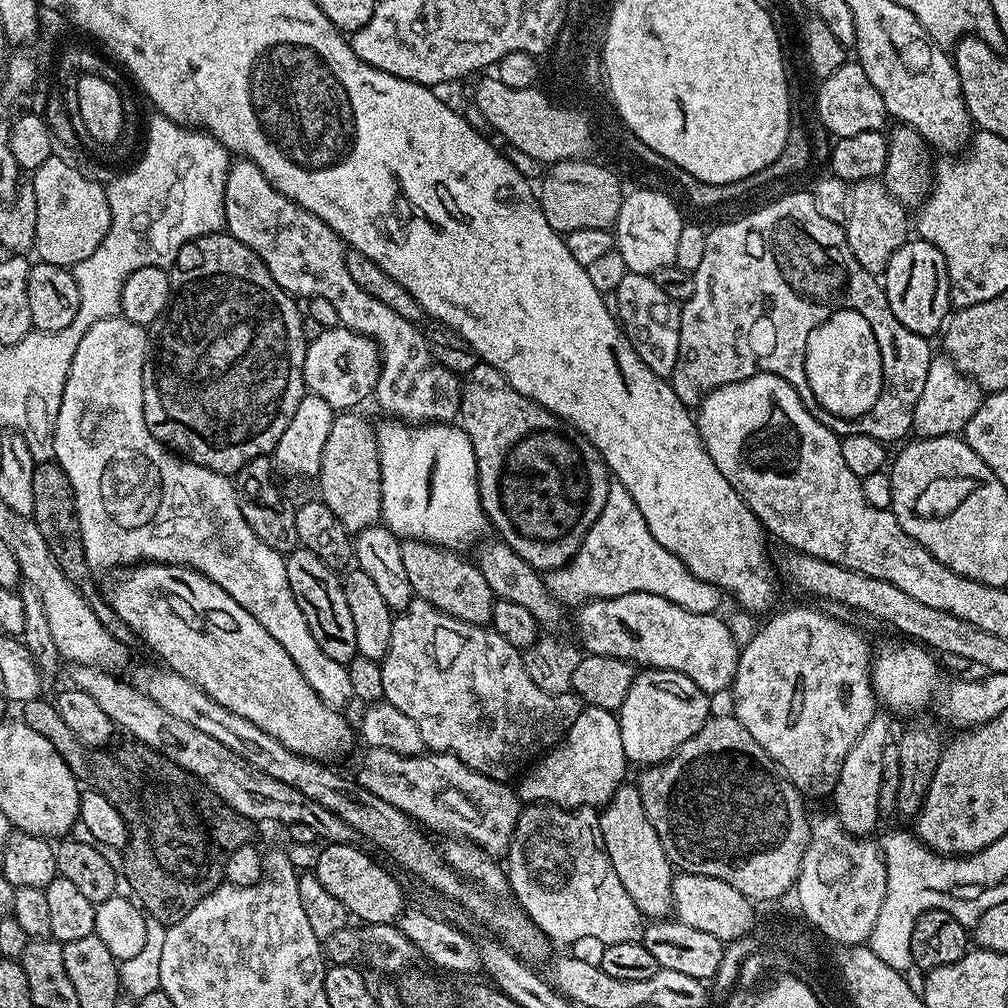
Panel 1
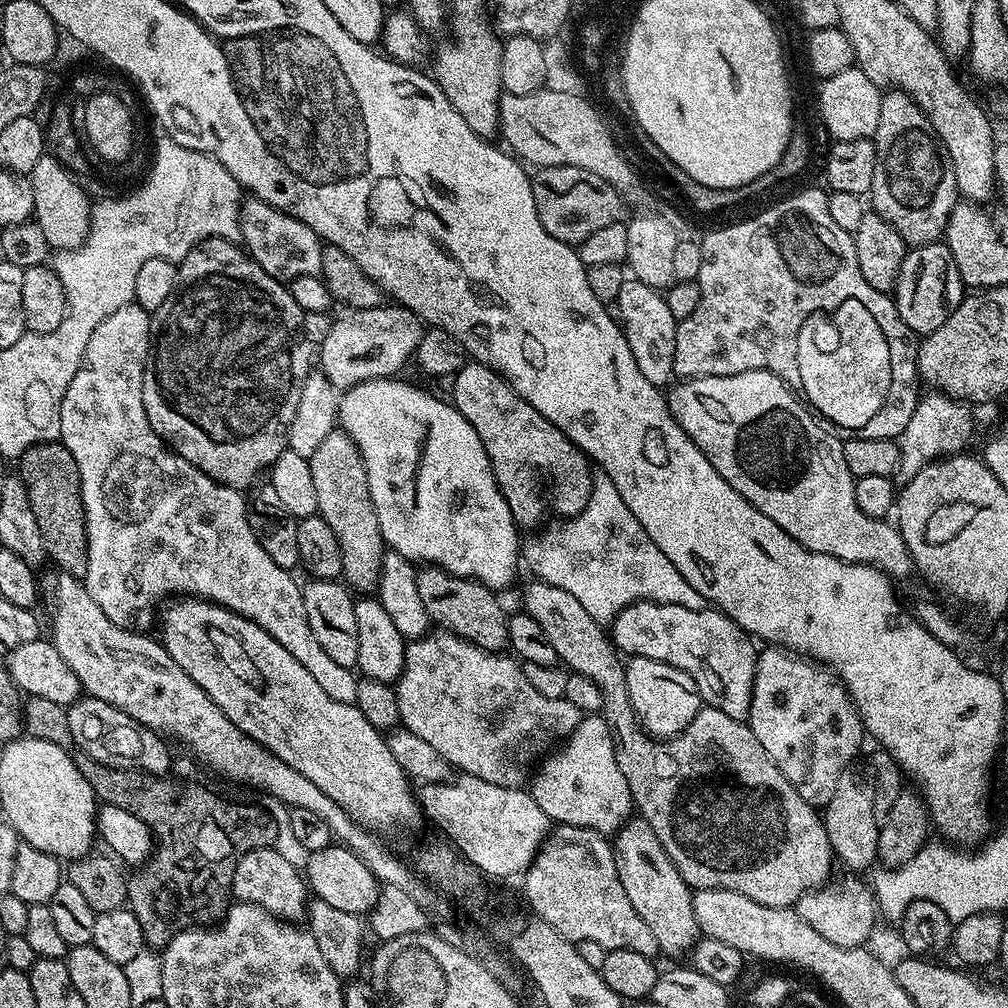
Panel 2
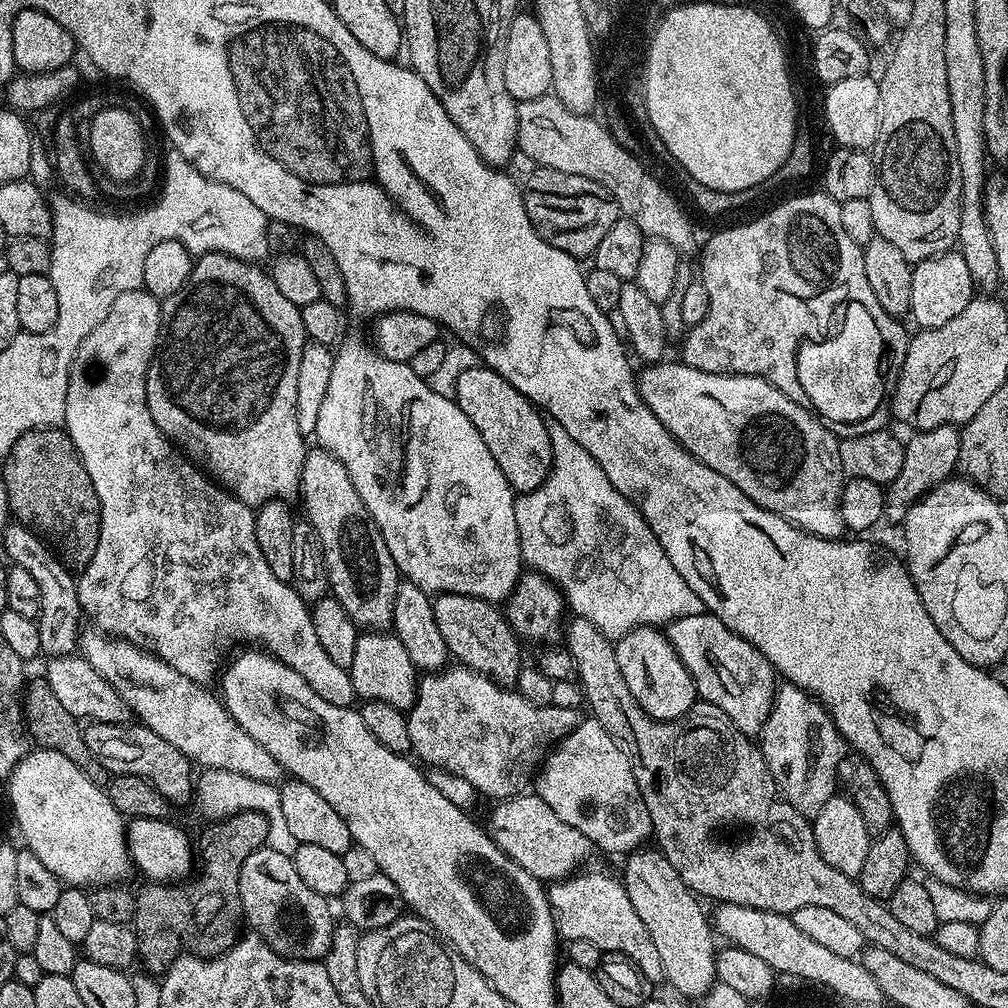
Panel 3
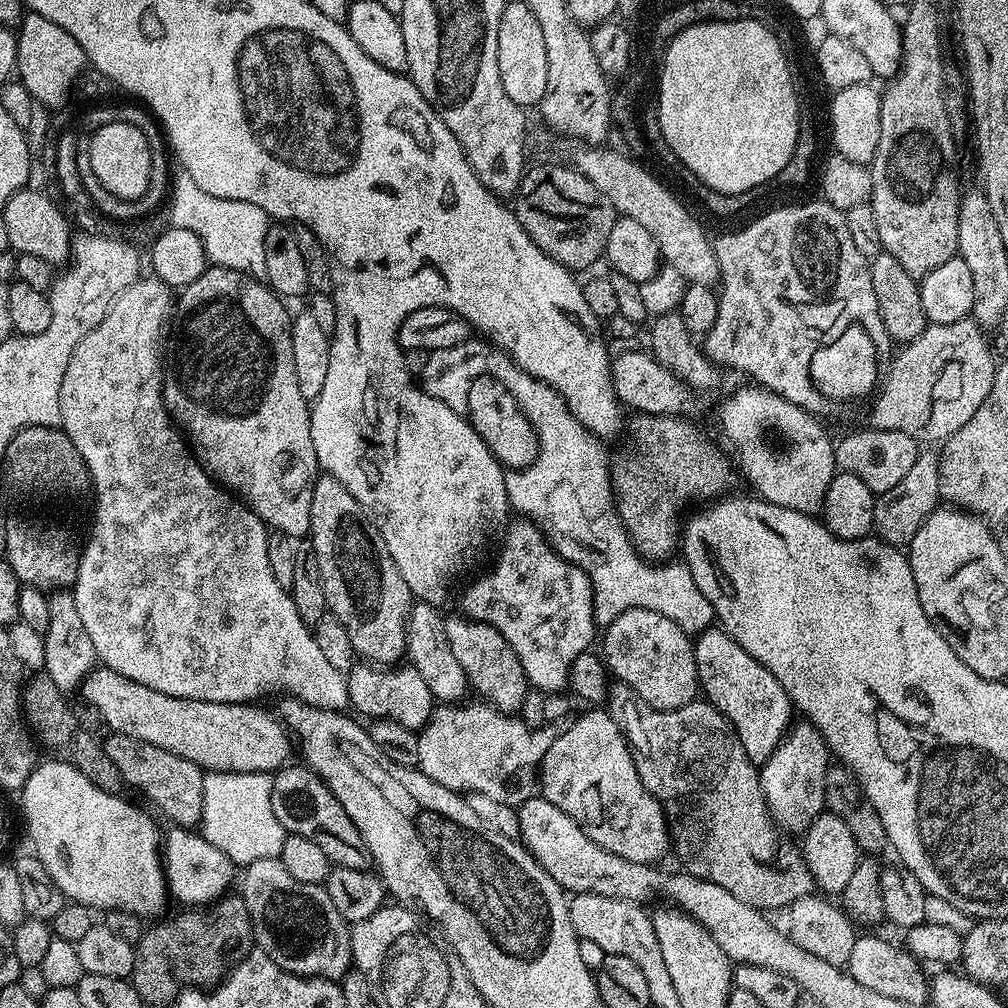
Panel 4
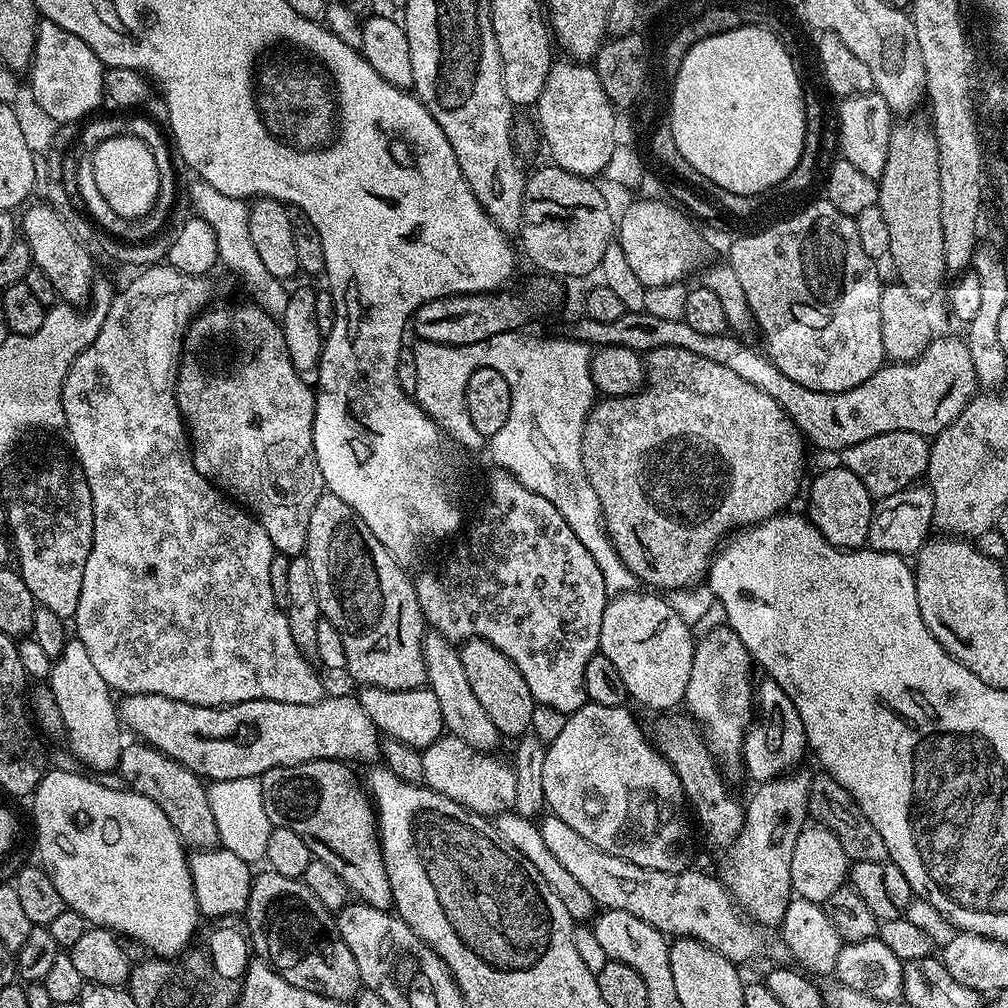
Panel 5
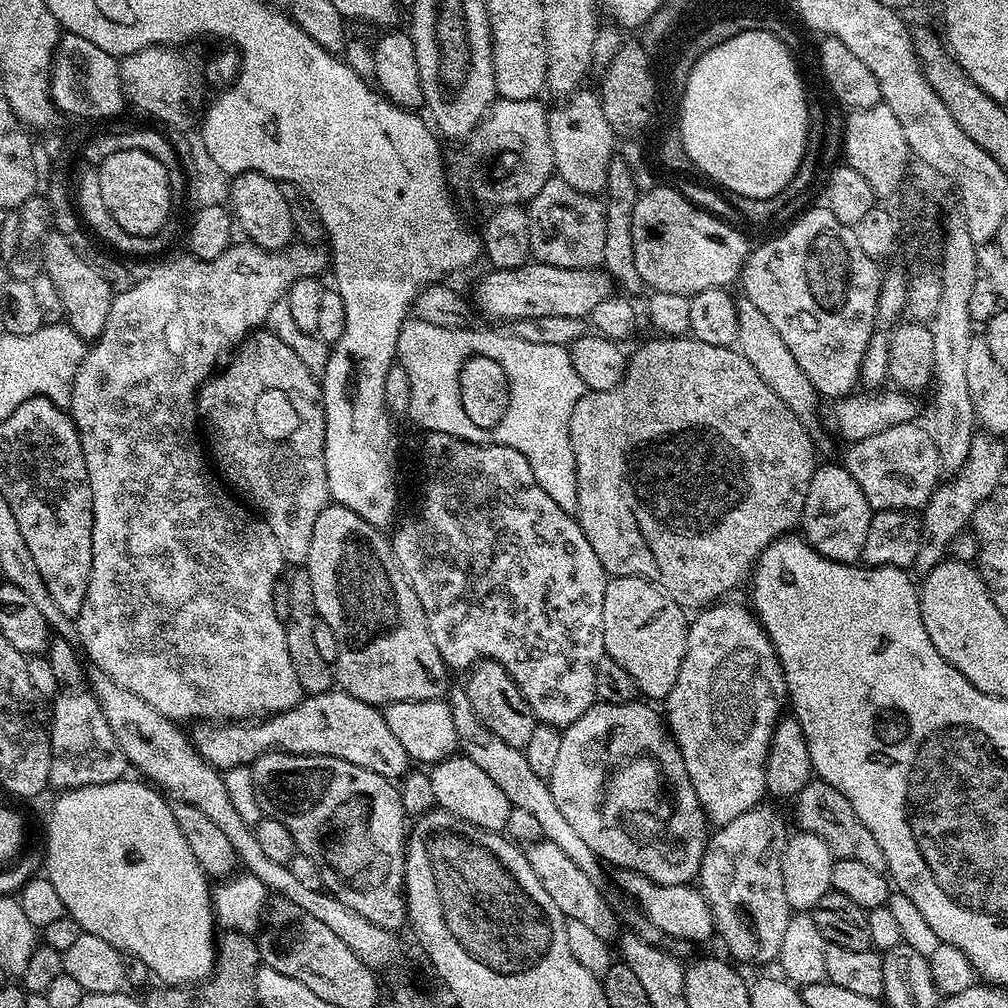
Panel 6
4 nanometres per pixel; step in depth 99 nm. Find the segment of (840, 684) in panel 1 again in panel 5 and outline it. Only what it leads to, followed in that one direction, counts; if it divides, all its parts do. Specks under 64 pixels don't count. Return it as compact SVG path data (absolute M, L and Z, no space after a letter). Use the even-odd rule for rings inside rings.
M793 770L776 780L767 780L759 785L749 800L746 800L744 824L736 839L723 853L724 865L718 871L718 879L742 909L745 916L765 926L779 926L786 914L786 906L793 900L794 893L790 882L790 858L794 858L794 842L798 834L809 823L808 799L812 776L804 770Z

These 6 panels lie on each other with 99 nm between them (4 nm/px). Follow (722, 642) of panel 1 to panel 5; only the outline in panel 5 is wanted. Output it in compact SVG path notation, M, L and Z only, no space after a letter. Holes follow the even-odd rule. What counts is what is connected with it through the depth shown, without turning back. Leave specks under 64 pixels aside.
M764 678L761 684L754 688L754 708L758 715L748 726L744 735L744 754L742 757L743 771L748 771L748 776L756 780L757 785L762 785L767 780L776 780L786 776L789 772L799 769L804 760L804 755L809 755L806 730L802 726L802 718L798 718L798 710L794 702L778 686L778 682Z

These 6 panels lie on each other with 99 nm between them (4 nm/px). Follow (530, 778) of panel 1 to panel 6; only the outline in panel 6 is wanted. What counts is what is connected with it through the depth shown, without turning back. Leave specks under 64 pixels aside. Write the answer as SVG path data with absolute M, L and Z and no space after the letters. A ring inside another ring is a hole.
M597 702L593 704L590 710L586 710L586 714L582 714L582 718L578 718L578 722L574 722L569 728L563 729L562 747L558 750L558 759L554 761L550 787L554 794L554 802L558 805L558 810L562 810L566 822L570 822L572 829L581 836L582 842L586 842L586 846L590 846L592 853L599 856L605 865L613 864L613 869L637 872L666 886L692 884L700 875L702 858L710 835L710 821L698 802L698 794L690 782L690 774L686 774L686 762L682 762L682 754L678 750L671 732L668 731L665 717L661 713L659 716L651 707L655 708L648 702L633 702L631 704L602 704Z

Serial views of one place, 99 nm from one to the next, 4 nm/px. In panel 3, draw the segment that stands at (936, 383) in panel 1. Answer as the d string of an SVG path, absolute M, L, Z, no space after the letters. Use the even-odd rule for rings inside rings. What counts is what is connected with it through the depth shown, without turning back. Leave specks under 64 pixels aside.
M943 424L925 432L916 432L907 437L902 458L902 470L898 470L898 478L887 485L884 493L884 514L890 521L903 522L908 512L936 484L949 479L957 471L960 459L960 428L954 424Z

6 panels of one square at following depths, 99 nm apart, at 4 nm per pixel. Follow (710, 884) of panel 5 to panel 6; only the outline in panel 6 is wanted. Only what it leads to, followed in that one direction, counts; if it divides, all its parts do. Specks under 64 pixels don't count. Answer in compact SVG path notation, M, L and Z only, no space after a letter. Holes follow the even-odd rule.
M617 871L616 884L633 900L645 920L653 929L658 928L676 940L708 940L713 939L714 929L710 906L706 902L704 893L692 884L666 886L654 882L637 872Z

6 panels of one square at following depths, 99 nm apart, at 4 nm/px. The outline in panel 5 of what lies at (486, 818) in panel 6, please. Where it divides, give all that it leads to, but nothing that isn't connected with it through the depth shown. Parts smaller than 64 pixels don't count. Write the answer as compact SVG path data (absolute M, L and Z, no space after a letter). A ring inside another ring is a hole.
M445 734L422 751L423 783L479 816L495 818L504 812L513 811L514 798L518 795L515 768L507 759L499 760L498 757L490 752L474 750L474 746L462 738Z

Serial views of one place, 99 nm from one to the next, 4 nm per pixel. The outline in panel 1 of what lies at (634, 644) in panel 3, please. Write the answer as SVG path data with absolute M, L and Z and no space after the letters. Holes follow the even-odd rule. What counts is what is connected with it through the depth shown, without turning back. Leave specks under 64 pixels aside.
M645 667L639 671L626 694L626 702L618 709L622 750L629 765L651 766L669 760L710 719L708 700L709 693L686 678L686 674L669 668Z

